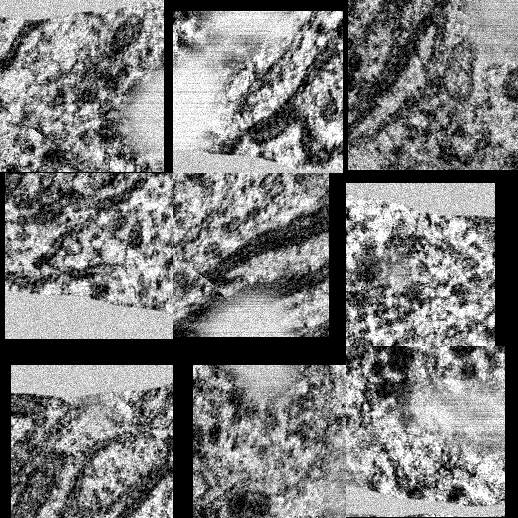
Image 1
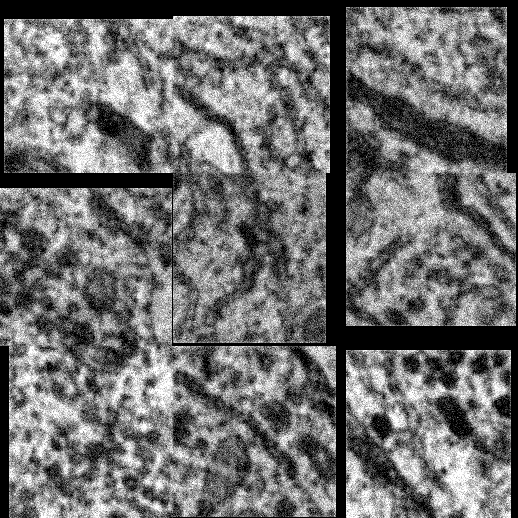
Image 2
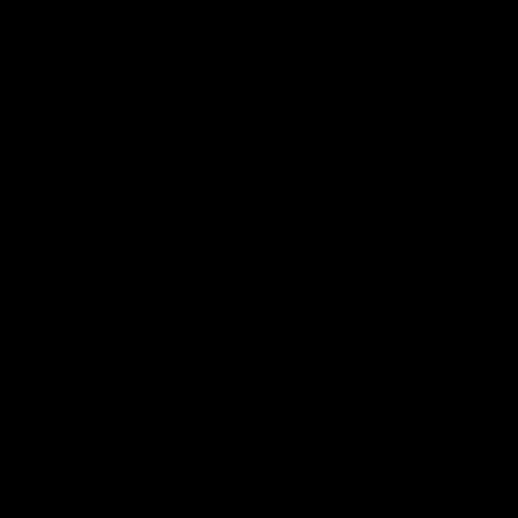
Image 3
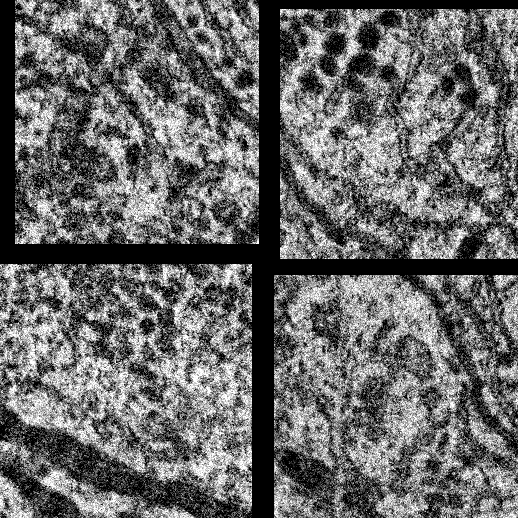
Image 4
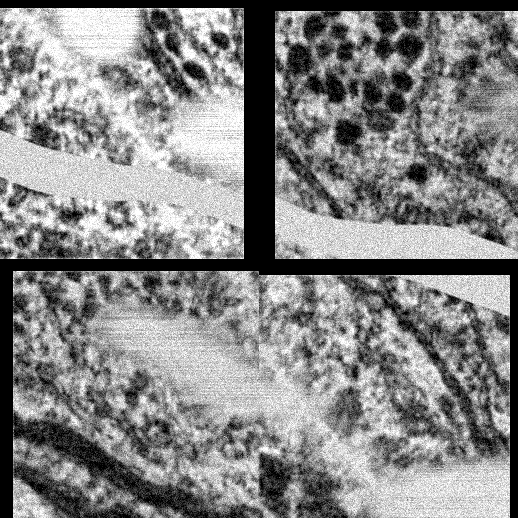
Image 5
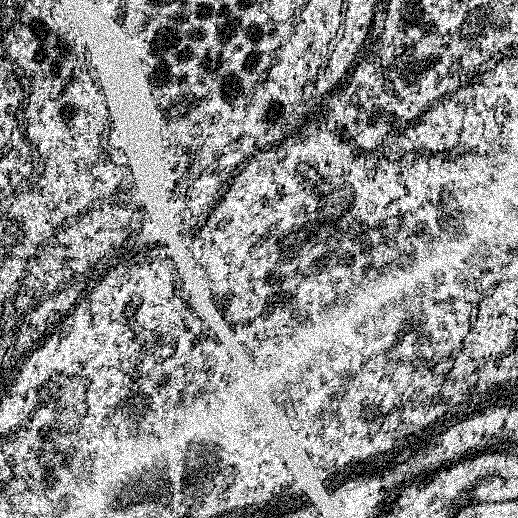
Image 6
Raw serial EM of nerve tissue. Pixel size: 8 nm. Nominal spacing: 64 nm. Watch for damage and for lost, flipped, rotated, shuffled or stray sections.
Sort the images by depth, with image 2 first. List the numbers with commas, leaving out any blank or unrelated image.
2, 4, 5, 1, 6

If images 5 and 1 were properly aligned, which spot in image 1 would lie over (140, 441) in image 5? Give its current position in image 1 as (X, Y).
(190, 283)

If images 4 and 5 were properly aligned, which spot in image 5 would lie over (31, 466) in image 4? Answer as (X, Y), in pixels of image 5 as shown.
(32, 465)

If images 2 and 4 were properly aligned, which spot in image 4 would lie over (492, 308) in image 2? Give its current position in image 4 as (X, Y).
(508, 517)

